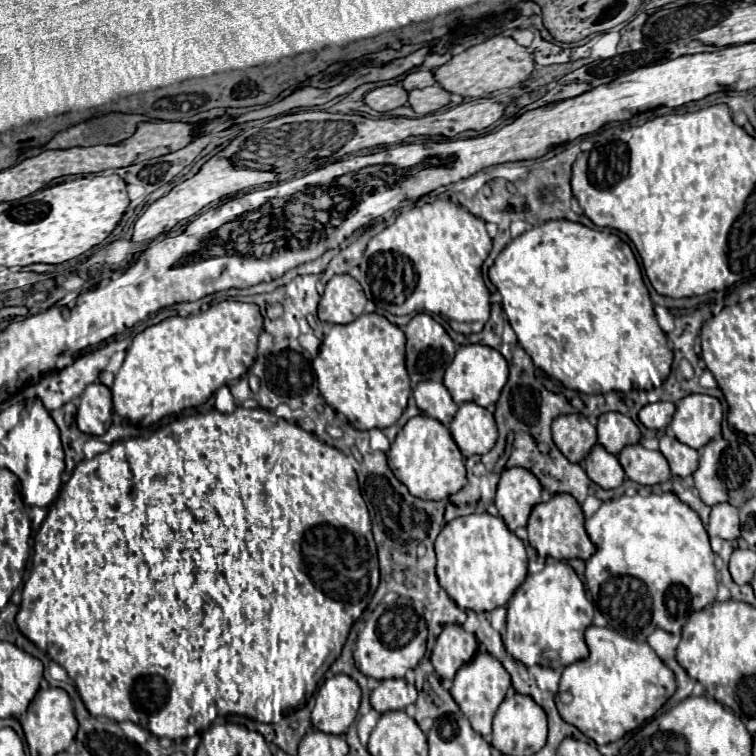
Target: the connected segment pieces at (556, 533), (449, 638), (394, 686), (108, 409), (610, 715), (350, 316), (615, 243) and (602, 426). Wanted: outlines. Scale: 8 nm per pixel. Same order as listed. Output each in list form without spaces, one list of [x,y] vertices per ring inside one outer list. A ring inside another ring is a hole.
[[[568,493],[554,495],[546,503],[538,503],[530,513],[526,529],[528,529],[530,545],[542,557],[554,557],[558,561],[568,561],[568,559],[576,559],[576,557],[588,559],[596,551],[588,533],[584,535],[584,513],[582,513],[578,501]]]
[[[444,625],[432,649],[430,661],[442,679],[454,679],[460,665],[466,665],[474,657],[476,649],[478,641],[474,633],[468,633],[462,625]]]
[[[384,679],[370,693],[370,703],[380,713],[406,709],[414,701],[416,701],[416,687],[406,683],[406,679]]]
[[[92,383],[80,395],[76,423],[88,435],[104,435],[112,423],[112,393],[102,383]]]
[[[590,625],[586,629],[586,643],[590,655],[566,665],[562,671],[560,693],[572,693],[572,701],[562,705],[558,701],[558,713],[596,745],[606,745],[652,719],[674,695],[676,679],[672,669],[664,665],[646,641],[628,639],[608,627]]]
[[[334,275],[318,305],[318,319],[328,323],[352,323],[364,313],[366,295],[362,285],[350,275]]]
[[[568,219],[546,221],[542,225],[532,227],[530,231],[524,231],[516,239],[512,239],[498,253],[498,257],[494,259],[494,265],[488,269],[488,277],[490,277],[492,285],[502,295],[502,307],[506,305],[504,313],[506,313],[512,329],[518,335],[518,343],[532,357],[532,361],[534,361],[536,367],[540,367],[542,371],[546,371],[550,377],[558,379],[564,387],[576,389],[576,391],[582,391],[582,393],[608,393],[608,391],[630,391],[630,389],[650,391],[654,387],[660,387],[664,383],[664,379],[668,377],[670,365],[672,365],[672,351],[668,347],[666,333],[660,329],[660,325],[656,321],[654,305],[650,301],[648,289],[644,287],[640,265],[638,265],[638,261],[636,261],[630,245],[626,241],[622,241],[618,235],[606,233],[606,231],[600,231],[600,229],[590,229],[590,227],[582,225],[582,223],[574,223],[574,221],[568,221]]]
[[[604,413],[598,417],[598,443],[608,449],[608,453],[618,455],[624,445],[640,441],[638,425],[622,413]]]

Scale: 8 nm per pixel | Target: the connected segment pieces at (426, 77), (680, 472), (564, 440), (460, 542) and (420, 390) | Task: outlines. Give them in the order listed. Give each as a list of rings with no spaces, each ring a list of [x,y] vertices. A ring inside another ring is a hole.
[[[418,69],[418,71],[412,71],[404,77],[402,85],[406,91],[412,91],[412,89],[422,89],[422,87],[428,87],[428,85],[434,85],[434,75],[432,71],[426,71],[426,69]]]
[[[662,435],[660,437],[660,453],[668,459],[670,471],[676,477],[688,477],[696,471],[698,451],[680,443],[676,437]]]
[[[580,413],[560,415],[552,423],[552,439],[568,461],[580,463],[596,445],[596,427]]]
[[[474,513],[474,515],[466,515],[466,517],[458,517],[450,521],[440,531],[434,547],[438,555],[436,575],[440,579],[440,585],[456,601],[460,609],[474,609],[482,613],[482,611],[492,611],[496,607],[506,605],[528,573],[524,543],[506,527],[502,517],[494,517],[490,513]]]
[[[420,381],[420,385],[414,389],[416,405],[430,417],[438,419],[442,425],[450,425],[458,405],[452,401],[448,389],[442,383],[434,381]]]

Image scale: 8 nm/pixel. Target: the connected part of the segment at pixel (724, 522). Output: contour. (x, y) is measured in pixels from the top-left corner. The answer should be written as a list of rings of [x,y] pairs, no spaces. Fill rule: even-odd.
[[[720,503],[712,507],[710,513],[710,533],[718,535],[722,539],[738,539],[740,537],[740,521],[738,521],[738,509],[730,503]]]

